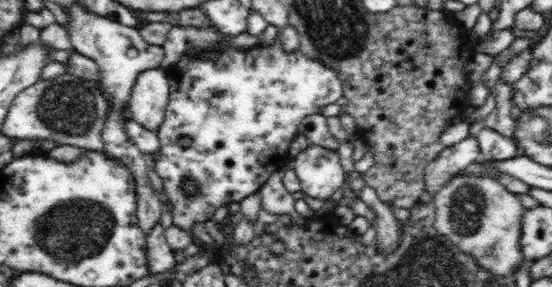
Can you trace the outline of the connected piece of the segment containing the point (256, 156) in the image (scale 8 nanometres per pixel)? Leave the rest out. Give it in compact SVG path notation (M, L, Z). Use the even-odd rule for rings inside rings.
M278 35L275 42L269 46L257 45L253 47L241 47L241 49L235 49L234 47L221 47L220 49L211 49L211 51L218 51L220 53L217 60L205 61L199 58L203 51L187 51L180 58L180 61L175 65L166 69L167 78L170 79L170 93L169 103L165 109L165 119L161 123L161 128L157 131L159 137L159 159L155 161L154 170L158 174L158 177L162 178L163 193L166 194L168 199L174 203L172 205L172 217L175 227L192 233L191 227L195 223L205 223L209 219L213 219L215 211L223 205L228 206L229 203L240 203L260 191L261 187L265 185L267 179L273 175L274 169L281 166L284 159L287 157L288 149L291 141L299 135L299 124L302 123L302 119L308 115L318 113L318 111L329 105L335 103L339 97L342 96L342 81L338 78L338 74L333 70L327 68L321 62L313 61L307 56L303 56L298 49L287 53L281 46L281 35ZM187 137L193 141L191 147L183 149L178 145L180 138ZM185 179L194 179L196 183L197 191L194 194L187 194L181 186L181 181Z

